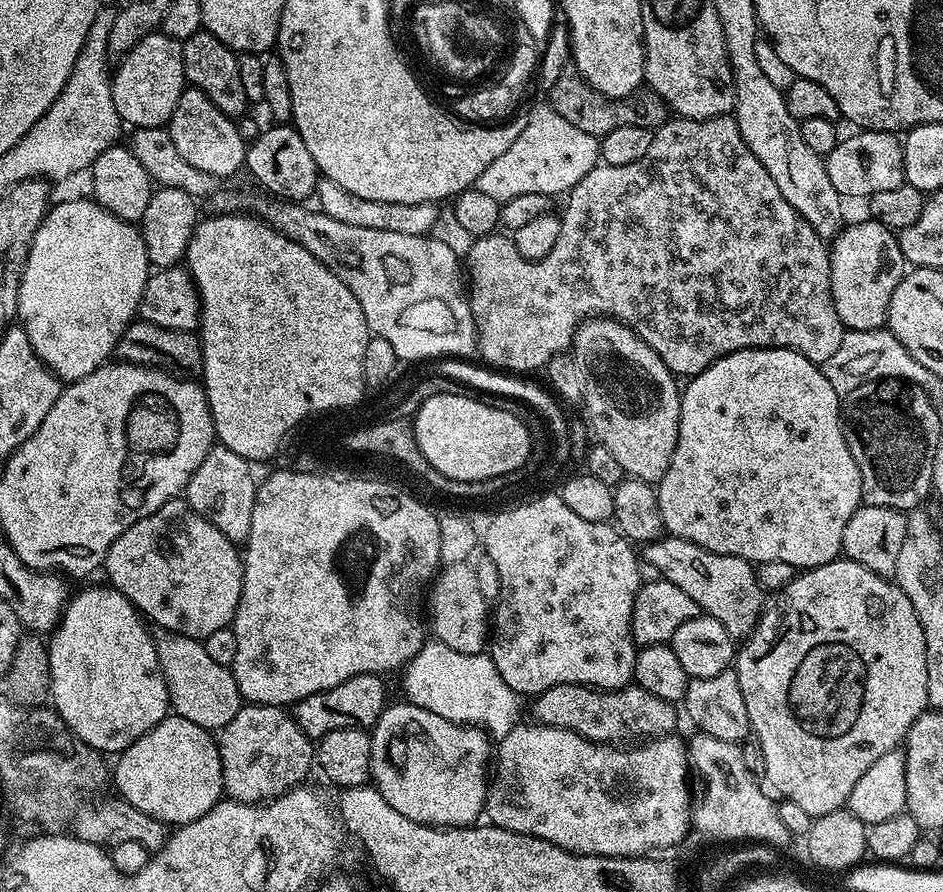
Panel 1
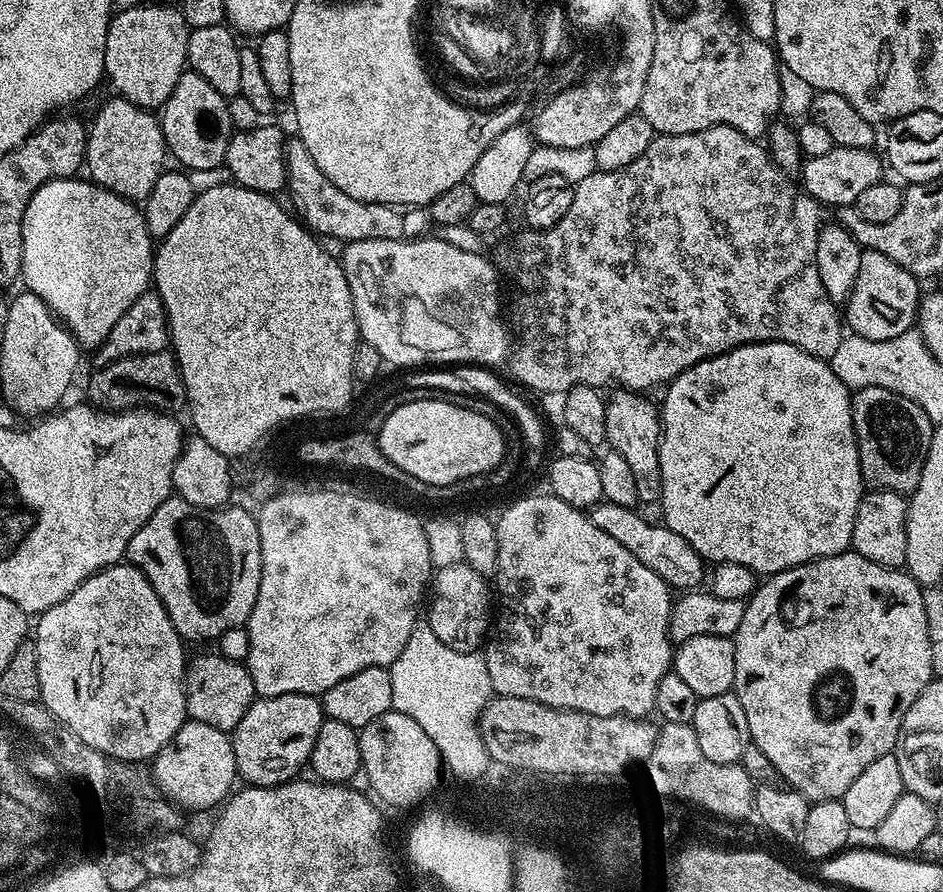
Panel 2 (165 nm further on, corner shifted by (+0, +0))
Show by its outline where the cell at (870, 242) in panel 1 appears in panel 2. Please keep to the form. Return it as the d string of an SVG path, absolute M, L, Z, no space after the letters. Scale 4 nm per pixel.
M871 250L862 251L862 266L858 266L858 278L846 301L846 324L855 335L882 342L898 338L917 323L918 307L922 299L921 281L909 274L898 262L886 254Z

